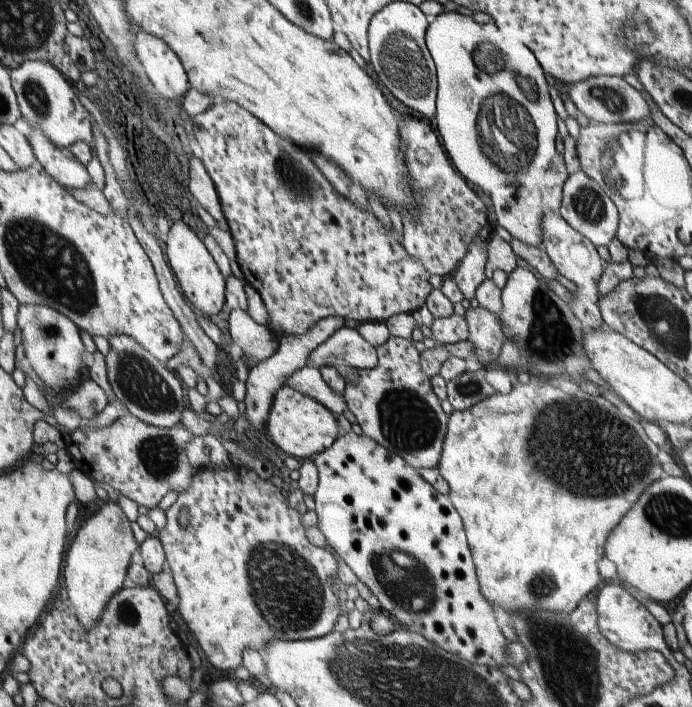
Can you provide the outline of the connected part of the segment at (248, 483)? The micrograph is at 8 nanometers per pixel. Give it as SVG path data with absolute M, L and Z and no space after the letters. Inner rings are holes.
M209 465L203 469L200 468L200 472L194 474L194 478L190 482L190 488L180 492L176 502L165 510L166 526L162 530L158 530L158 537L162 541L164 552L167 555L167 566L172 572L180 600L180 604L176 608L188 624L190 632L198 640L198 644L204 650L210 664L216 668L226 670L226 672L235 670L243 664L243 653L246 648L252 648L259 652L272 640L310 640L328 634L334 628L334 622L340 614L340 602L338 602L338 598L336 598L336 594L332 592L332 586L330 586L330 580L334 580L334 574L336 574L336 560L323 547L316 548L316 546L310 544L310 540L304 536L303 516L300 516L298 510L294 510L286 504L286 496L282 496L280 491L277 486L274 486L268 480L262 479L255 471L248 468L236 466L230 468L230 470L222 470L222 468ZM184 510L188 514L186 524L180 522L180 514Z

